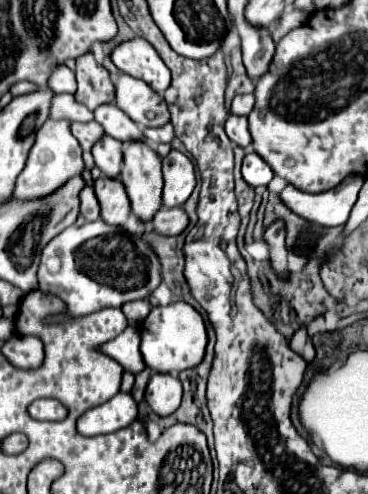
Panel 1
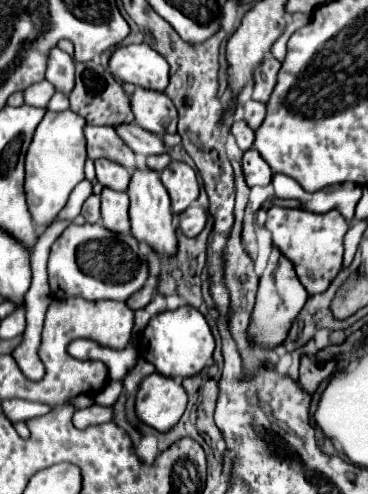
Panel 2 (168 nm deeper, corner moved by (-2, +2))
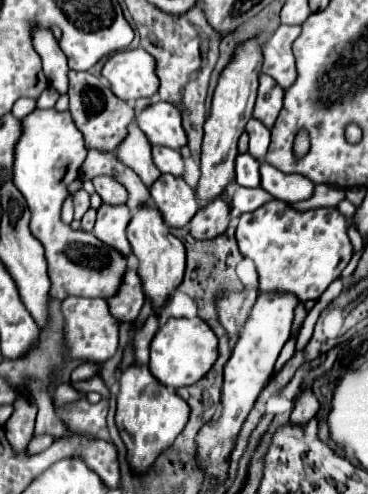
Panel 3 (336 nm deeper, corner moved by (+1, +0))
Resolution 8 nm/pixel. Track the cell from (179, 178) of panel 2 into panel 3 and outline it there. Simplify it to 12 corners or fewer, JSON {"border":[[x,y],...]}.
{"border":[[161,174],[149,190],[167,226],[181,228],[199,210],[183,178]]}

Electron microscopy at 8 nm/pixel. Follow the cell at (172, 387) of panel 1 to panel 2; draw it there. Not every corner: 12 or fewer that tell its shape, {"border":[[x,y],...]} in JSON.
{"border":[[158,372],[136,390],[136,416],[170,432],[186,410],[186,392]]}

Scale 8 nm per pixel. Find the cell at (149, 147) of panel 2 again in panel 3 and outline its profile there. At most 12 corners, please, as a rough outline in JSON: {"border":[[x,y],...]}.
{"border":[[151,146],[161,172],[183,176],[183,158],[177,150]]}

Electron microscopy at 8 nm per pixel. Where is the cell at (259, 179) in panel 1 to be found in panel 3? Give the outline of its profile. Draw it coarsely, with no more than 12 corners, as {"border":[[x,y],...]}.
{"border":[[249,152],[235,158],[239,186],[257,188],[261,180],[259,158]]}

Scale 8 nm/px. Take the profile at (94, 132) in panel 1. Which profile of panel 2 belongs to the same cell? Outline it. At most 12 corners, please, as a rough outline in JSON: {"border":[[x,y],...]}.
{"border":[[86,126],[88,158],[106,158],[130,172],[138,160],[108,126]]}

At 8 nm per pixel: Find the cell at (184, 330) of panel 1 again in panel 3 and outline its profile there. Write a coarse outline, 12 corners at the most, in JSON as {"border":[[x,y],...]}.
{"border":[[169,318],[149,370],[169,388],[201,380],[217,336],[201,318]]}

